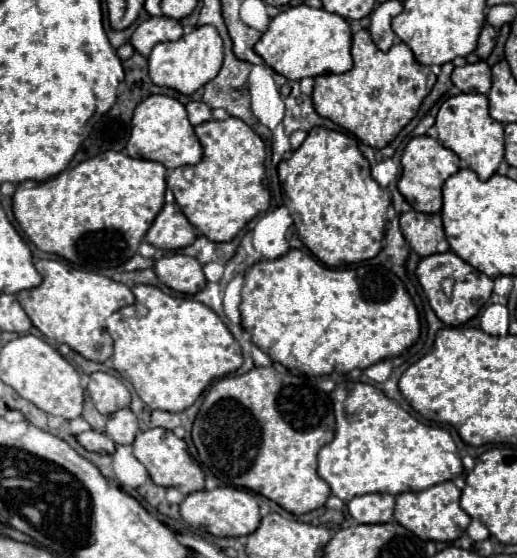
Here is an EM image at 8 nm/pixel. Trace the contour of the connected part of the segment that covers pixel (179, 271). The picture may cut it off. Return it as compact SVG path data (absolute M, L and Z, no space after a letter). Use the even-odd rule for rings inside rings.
M164 255L156 261L154 271L158 279L178 293L194 295L206 285L206 277L202 273L202 265L188 255Z

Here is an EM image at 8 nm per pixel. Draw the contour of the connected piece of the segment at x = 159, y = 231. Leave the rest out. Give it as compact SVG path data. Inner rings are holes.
M166 203L144 239L162 251L174 251L190 245L196 239L196 229L176 203Z

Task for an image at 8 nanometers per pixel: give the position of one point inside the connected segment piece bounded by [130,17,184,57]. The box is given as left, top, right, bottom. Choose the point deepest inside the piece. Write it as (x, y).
(157, 29)

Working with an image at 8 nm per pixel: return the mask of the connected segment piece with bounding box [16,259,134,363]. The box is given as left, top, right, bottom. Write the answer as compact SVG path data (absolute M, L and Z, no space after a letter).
M40 259L36 271L42 275L42 283L34 289L16 293L22 309L40 329L40 333L52 343L66 343L70 349L90 361L104 363L112 355L112 337L106 331L106 317L116 309L132 305L134 295L130 287L116 283L97 271L76 268L66 261Z

